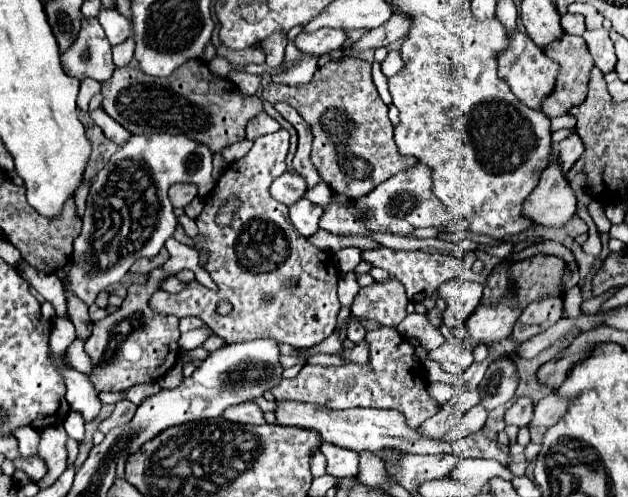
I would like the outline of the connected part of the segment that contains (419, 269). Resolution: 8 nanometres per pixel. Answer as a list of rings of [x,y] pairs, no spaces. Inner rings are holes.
[[[380,247],[380,249],[366,249],[362,251],[362,259],[370,261],[374,267],[380,267],[384,271],[388,271],[392,277],[396,277],[404,289],[406,295],[412,303],[422,301],[428,295],[434,295],[438,285],[442,285],[448,279],[460,277],[462,275],[462,265],[454,255],[444,255],[444,253],[426,253],[426,251],[396,251],[396,249],[388,249],[388,247]]]

